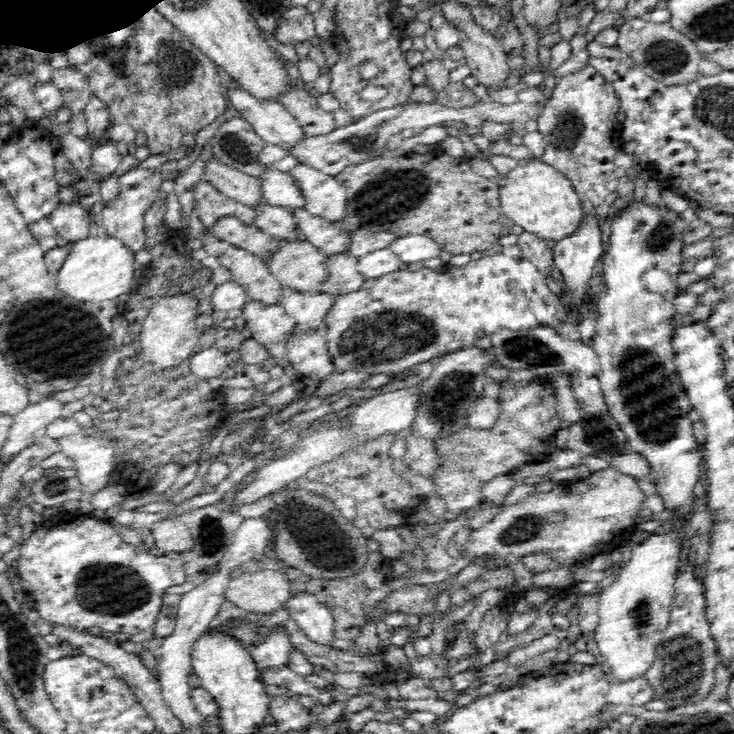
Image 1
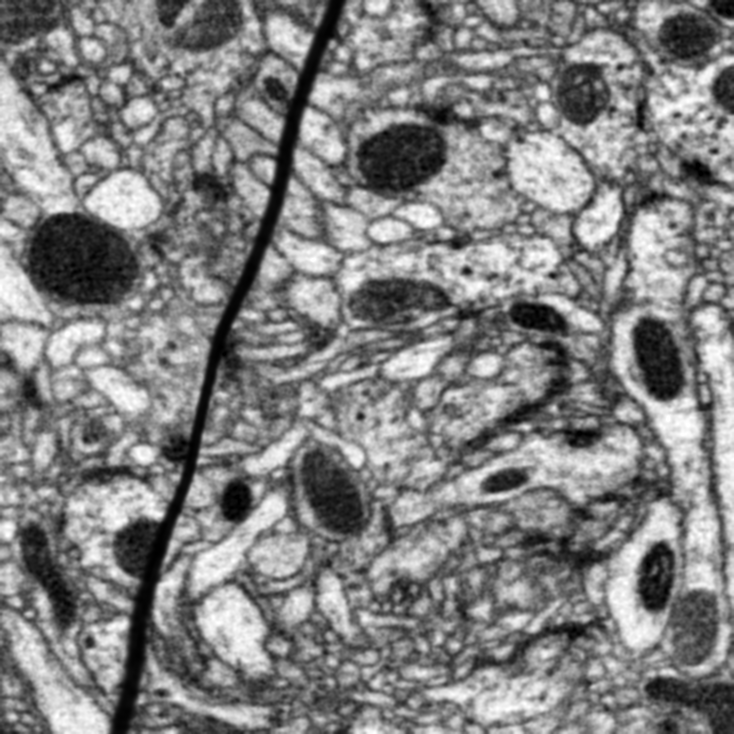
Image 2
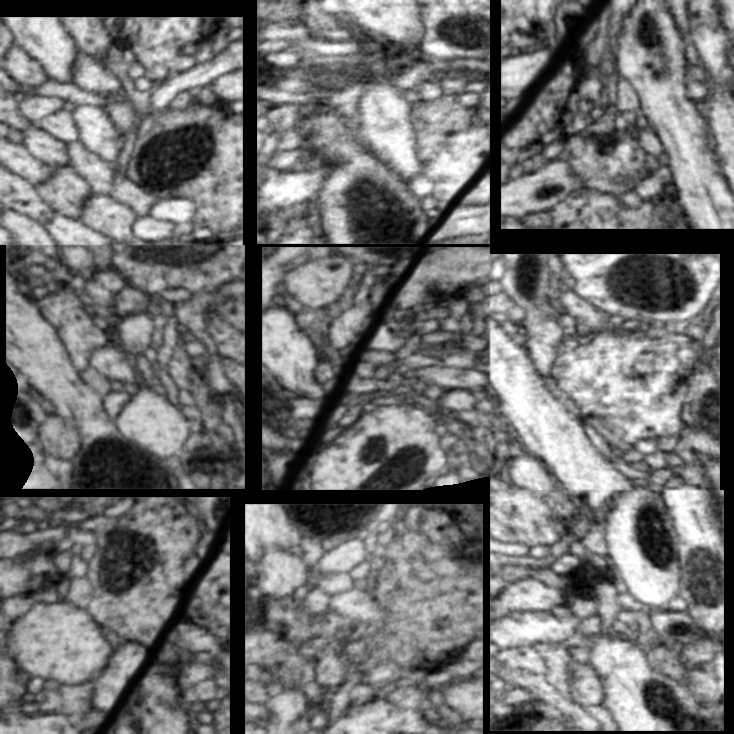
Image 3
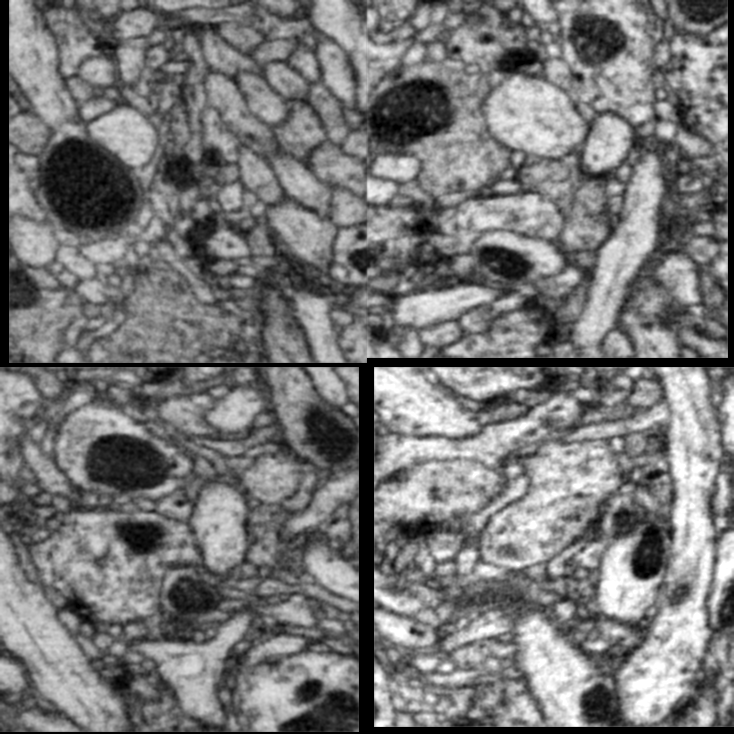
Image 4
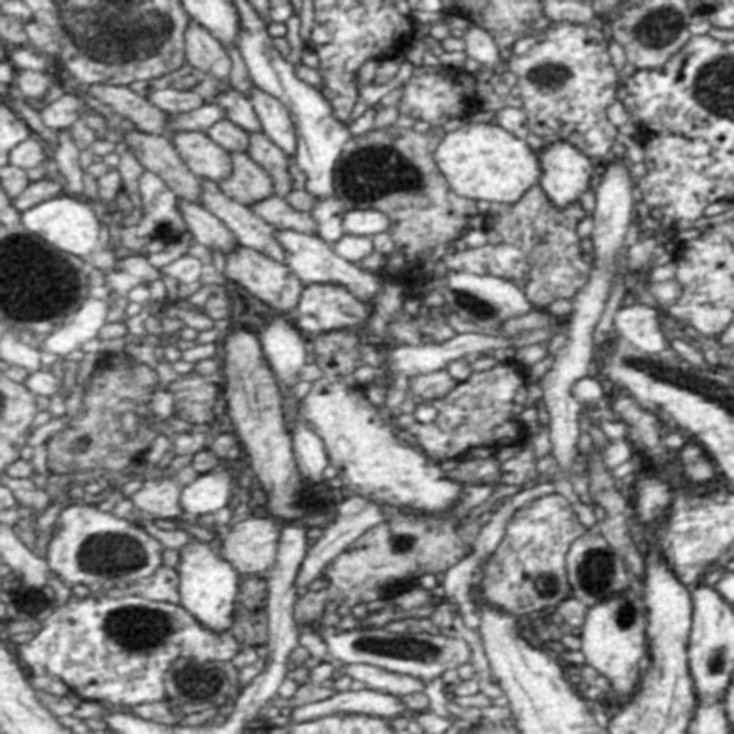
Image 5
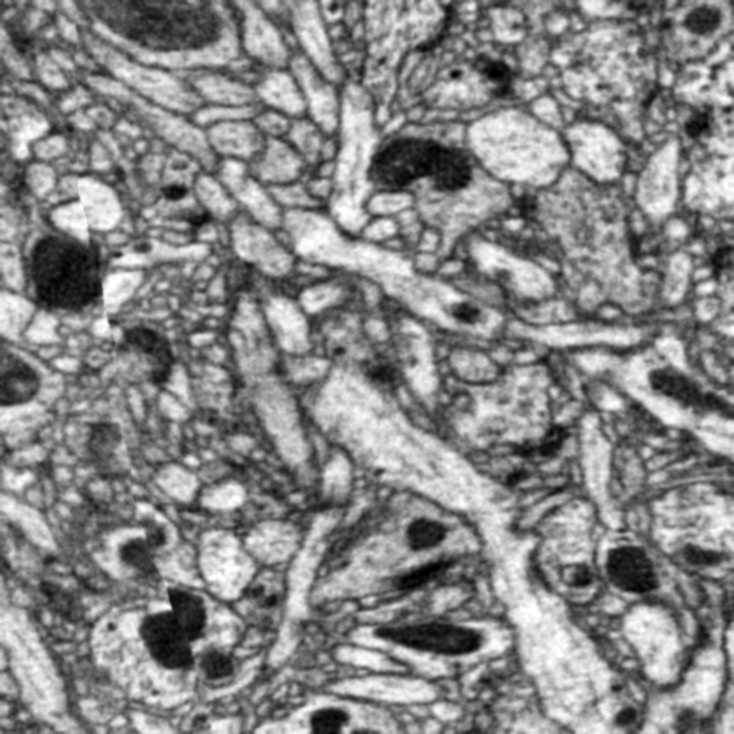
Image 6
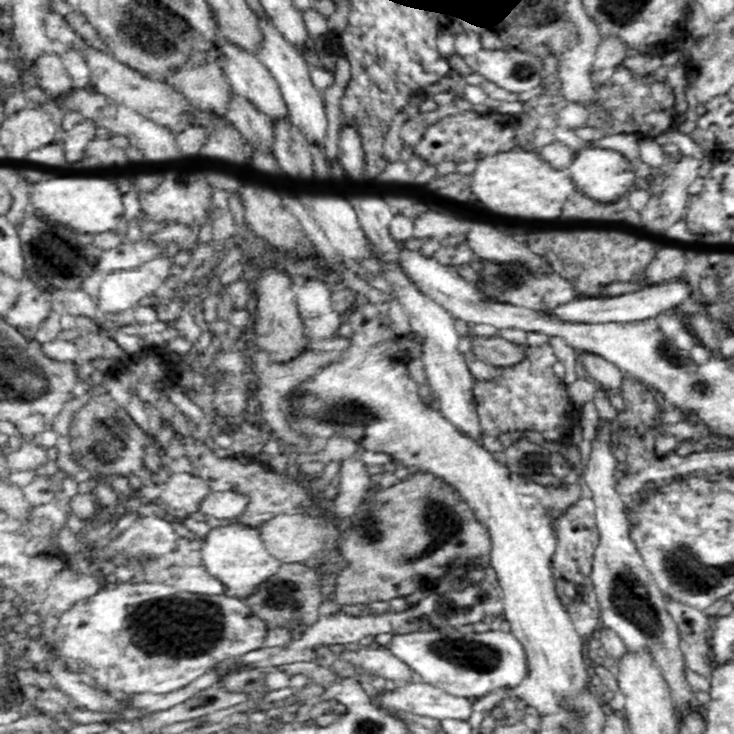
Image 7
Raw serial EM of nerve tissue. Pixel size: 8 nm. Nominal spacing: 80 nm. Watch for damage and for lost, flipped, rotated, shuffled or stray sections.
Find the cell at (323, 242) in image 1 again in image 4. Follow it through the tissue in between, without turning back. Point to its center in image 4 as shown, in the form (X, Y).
(331, 110)

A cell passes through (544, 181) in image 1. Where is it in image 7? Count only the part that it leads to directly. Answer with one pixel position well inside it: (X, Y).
(515, 185)

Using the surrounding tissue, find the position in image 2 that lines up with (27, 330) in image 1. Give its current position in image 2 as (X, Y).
(54, 247)

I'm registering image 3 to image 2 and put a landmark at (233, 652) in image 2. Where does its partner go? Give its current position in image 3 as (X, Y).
(294, 384)

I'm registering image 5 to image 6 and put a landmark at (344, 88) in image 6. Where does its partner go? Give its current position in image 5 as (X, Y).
(290, 93)

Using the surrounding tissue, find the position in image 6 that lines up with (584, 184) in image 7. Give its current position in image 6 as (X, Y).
(572, 150)

